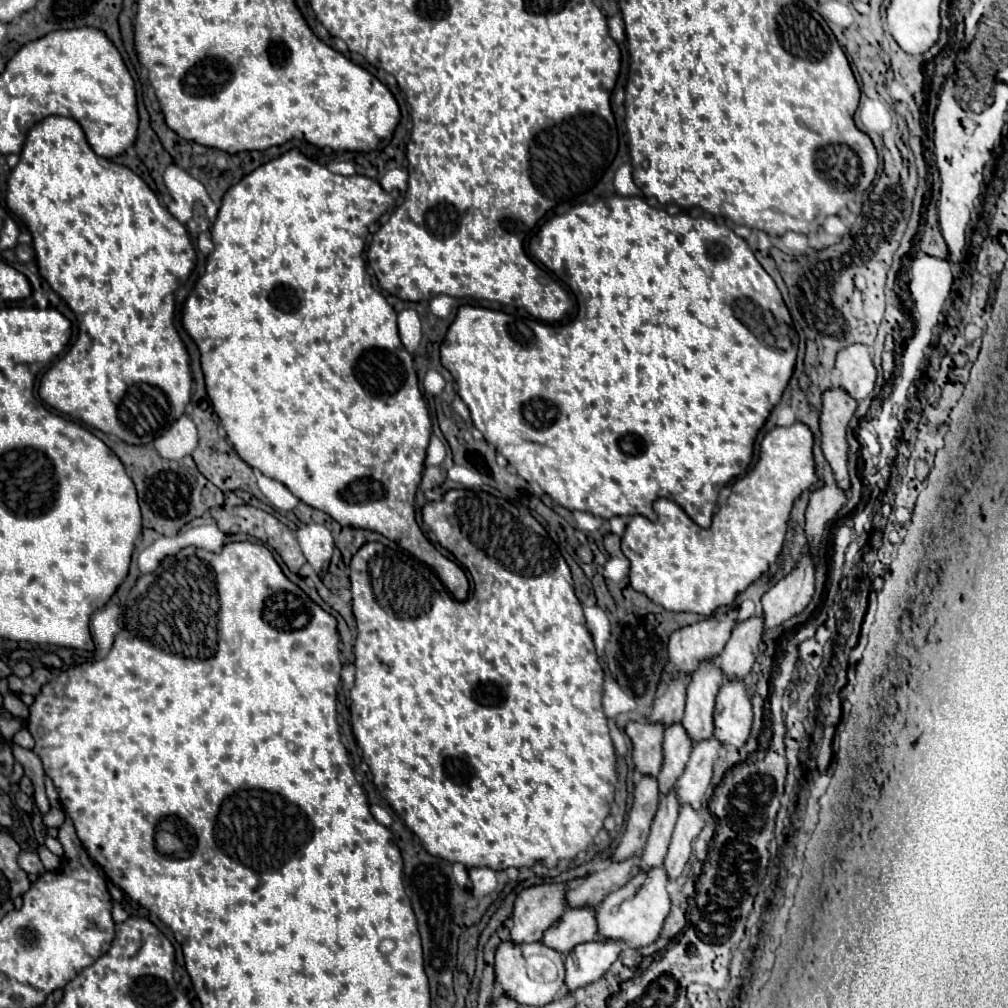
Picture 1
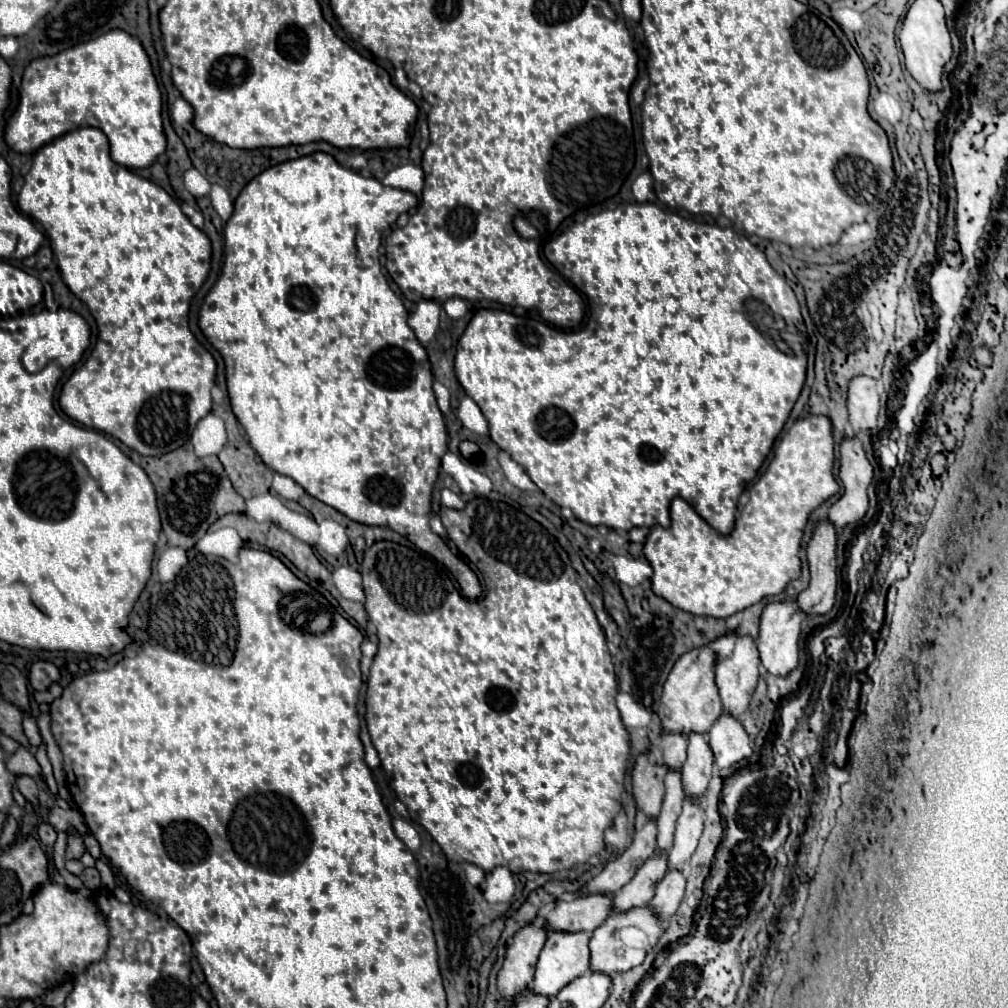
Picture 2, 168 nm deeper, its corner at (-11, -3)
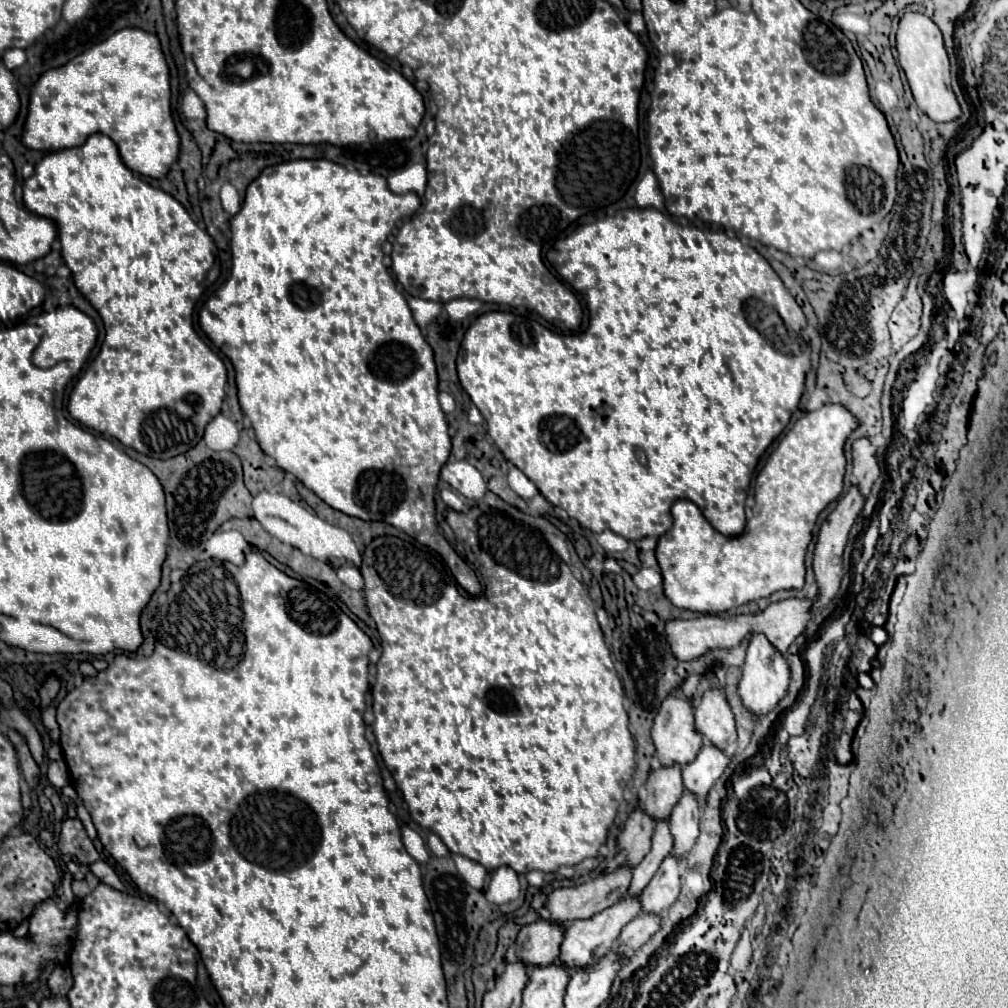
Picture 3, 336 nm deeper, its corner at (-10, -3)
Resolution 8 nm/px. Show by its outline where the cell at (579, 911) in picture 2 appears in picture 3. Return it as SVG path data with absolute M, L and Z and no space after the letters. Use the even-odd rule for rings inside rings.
M538 919L520 929L516 957L528 965L548 965L558 959L558 947L562 945L562 939L564 925Z

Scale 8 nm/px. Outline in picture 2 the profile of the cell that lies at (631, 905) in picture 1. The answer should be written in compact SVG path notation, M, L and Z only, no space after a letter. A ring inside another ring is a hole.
M649 907L609 915L609 919L593 931L593 937L589 941L591 971L613 977L617 973L633 969L635 965L643 963L647 951L651 951L657 945L663 931L665 931L665 923L659 923L659 919L655 919L655 915L651 915Z

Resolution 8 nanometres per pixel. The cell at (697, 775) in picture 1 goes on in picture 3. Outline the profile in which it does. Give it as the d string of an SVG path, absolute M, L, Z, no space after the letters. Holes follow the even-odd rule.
M668 855L652 881L644 887L640 901L642 909L648 913L664 913L680 895L680 877L682 877L682 859Z

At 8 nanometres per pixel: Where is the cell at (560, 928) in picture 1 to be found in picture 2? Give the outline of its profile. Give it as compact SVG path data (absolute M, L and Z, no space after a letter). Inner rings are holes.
M551 931L551 935L547 935L545 947L539 955L537 961L537 969L535 969L535 979L533 979L533 993L543 995L553 999L565 985L569 985L573 979L585 975L589 971L587 967L587 959L589 959L589 935L587 933L561 933L561 931Z

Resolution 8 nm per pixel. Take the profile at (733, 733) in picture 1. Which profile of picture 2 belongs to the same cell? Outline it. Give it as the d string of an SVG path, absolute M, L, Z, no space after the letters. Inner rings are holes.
M723 713L717 723L707 733L711 753L715 757L715 767L725 769L733 763L749 757L751 751L751 739L745 733L743 725L737 719L731 719L731 715Z

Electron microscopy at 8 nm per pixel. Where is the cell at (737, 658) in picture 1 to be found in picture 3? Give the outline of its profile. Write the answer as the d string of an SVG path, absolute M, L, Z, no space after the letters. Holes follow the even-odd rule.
M724 687L708 689L696 697L696 729L704 735L704 741L712 741L720 749L730 751L736 743L736 719L726 697Z

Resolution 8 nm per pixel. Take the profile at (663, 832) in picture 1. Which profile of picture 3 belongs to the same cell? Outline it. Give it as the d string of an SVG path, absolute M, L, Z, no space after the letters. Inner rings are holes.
M626 895L622 897L618 903L614 903L612 907L596 913L590 919L578 919L574 923L568 923L566 933L564 933L564 943L560 945L560 961L566 963L570 969L576 969L580 965L592 965L596 963L604 953L612 951L622 927L634 919L638 913L642 911L642 903L640 903L640 895Z

